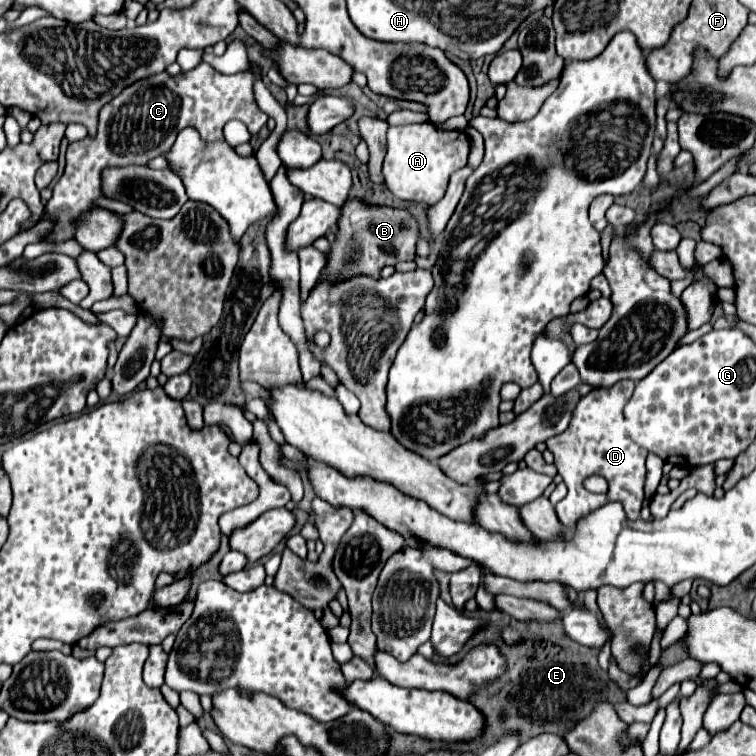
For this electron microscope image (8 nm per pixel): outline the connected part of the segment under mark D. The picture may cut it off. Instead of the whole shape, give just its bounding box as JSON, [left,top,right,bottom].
[547,380,647,532]

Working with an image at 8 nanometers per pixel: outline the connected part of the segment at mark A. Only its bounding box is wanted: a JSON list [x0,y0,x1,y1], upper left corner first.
[383,122,471,206]

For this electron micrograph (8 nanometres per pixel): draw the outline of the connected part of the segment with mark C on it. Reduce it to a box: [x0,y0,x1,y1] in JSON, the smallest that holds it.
[41,62,269,244]

